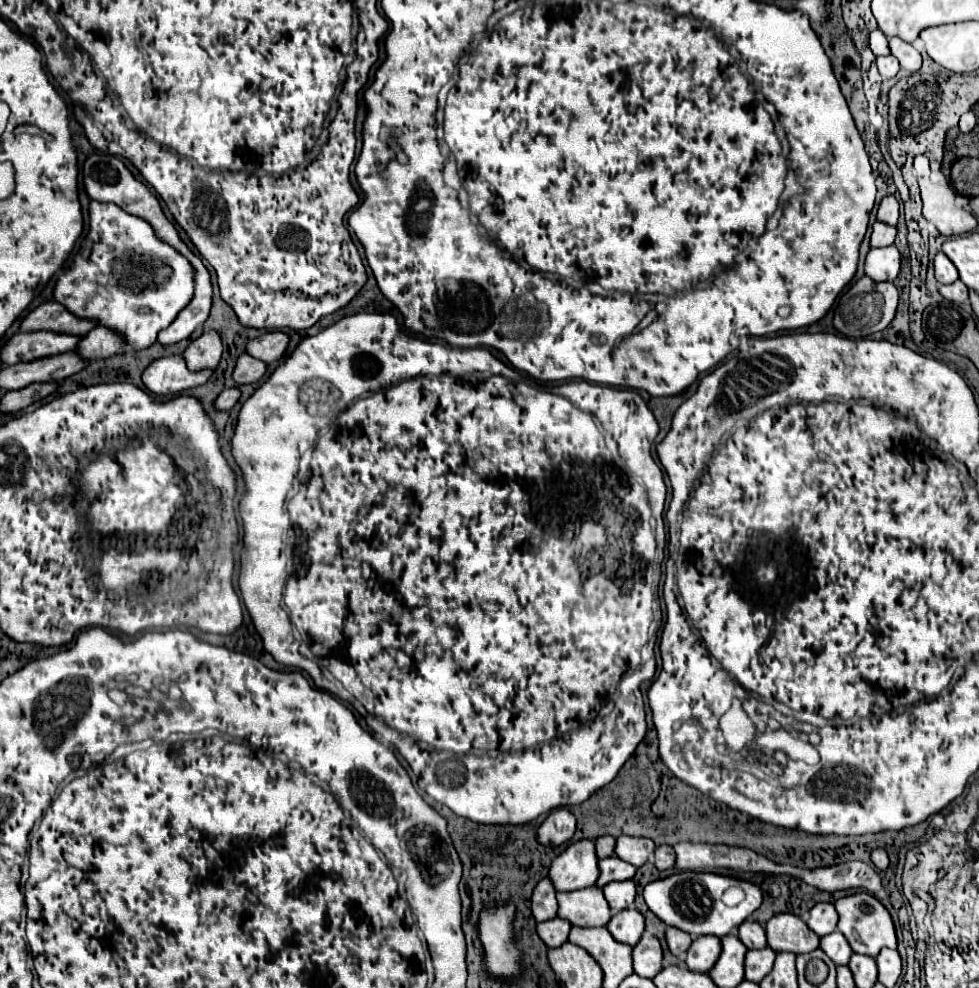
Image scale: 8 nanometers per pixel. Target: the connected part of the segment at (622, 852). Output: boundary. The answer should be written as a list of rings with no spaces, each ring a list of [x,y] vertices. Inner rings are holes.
[[[619,836],[617,844],[615,844],[615,856],[633,864],[635,868],[643,866],[649,860],[649,856],[653,854],[653,850],[655,850],[655,844],[649,838]]]

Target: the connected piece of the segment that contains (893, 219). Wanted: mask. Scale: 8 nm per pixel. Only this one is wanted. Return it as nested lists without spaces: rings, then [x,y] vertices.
[[[893,196],[883,198],[883,202],[877,210],[877,220],[883,224],[889,224],[889,226],[897,226],[897,218],[899,218],[899,202]]]

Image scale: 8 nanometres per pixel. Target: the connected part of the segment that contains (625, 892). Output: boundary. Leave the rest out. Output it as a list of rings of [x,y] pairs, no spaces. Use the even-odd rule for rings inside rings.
[[[633,880],[611,882],[611,886],[603,886],[603,894],[605,894],[605,900],[609,902],[609,908],[613,912],[621,912],[621,910],[633,906],[635,882]]]

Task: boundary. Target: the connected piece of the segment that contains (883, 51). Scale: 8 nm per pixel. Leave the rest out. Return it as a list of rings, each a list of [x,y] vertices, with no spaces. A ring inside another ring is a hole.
[[[879,28],[869,34],[869,48],[871,48],[871,52],[875,56],[887,56],[887,54],[891,54],[889,46],[887,46],[887,38],[883,36],[883,32]]]

